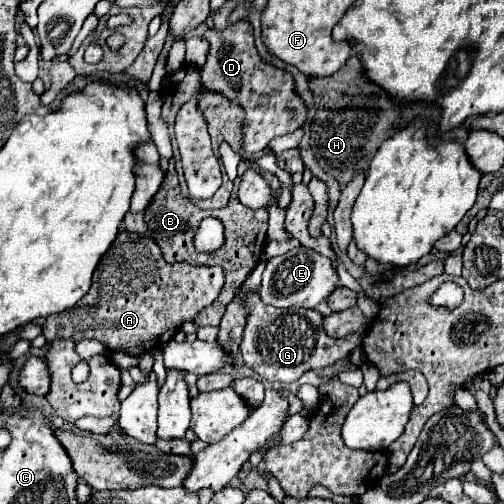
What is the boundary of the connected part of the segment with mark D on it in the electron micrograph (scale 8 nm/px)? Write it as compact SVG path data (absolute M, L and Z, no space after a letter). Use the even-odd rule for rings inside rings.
M237 21L223 31L207 29L203 39L209 41L207 63L199 69L201 87L211 93L221 93L229 101L243 107L243 151L259 153L273 137L297 131L305 121L307 109L293 91L293 77L277 67L261 61L253 45L253 27L249 21Z

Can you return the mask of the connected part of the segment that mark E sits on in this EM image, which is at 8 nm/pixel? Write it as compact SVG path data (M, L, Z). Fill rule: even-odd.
M301 245L291 249L285 255L273 257L267 261L265 271L263 271L263 281L259 287L259 297L263 303L273 305L273 307L315 307L321 301L325 301L331 291L337 287L337 273L331 269L331 261L327 257L315 253L313 249L303 249Z

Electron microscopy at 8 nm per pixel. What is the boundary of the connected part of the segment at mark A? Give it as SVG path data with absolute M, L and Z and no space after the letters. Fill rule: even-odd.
M119 231L113 245L101 257L89 293L77 301L75 307L47 317L43 335L53 339L97 339L111 351L123 351L139 357L143 351L165 345L181 329L185 321L211 305L221 287L225 275L221 267L191 267L187 263L169 265L155 241L145 235Z

